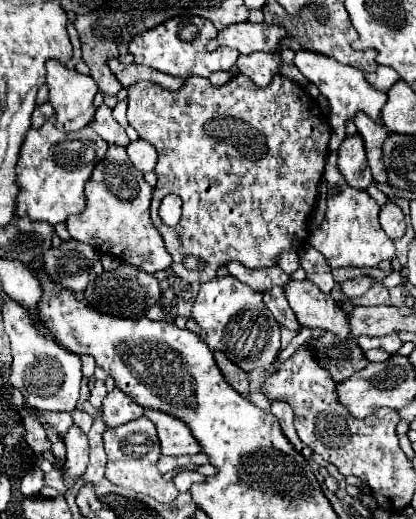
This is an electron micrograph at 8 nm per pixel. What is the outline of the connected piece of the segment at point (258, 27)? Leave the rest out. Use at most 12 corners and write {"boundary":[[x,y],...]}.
{"boundary":[[266,23],[222,29],[208,45],[242,55],[276,49],[278,29]]}

